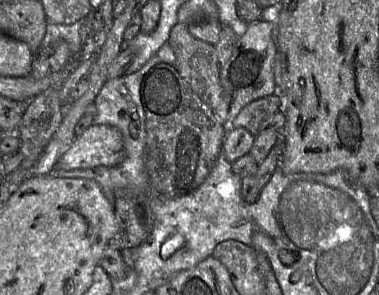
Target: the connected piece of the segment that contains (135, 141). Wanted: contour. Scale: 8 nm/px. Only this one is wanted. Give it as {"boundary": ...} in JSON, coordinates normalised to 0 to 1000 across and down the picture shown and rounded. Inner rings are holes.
{"boundary":[[[443,142],[430,149],[361,241],[277,275],[248,342],[256,383],[243,407],[243,424],[290,424],[306,431],[322,454],[330,536],[309,566],[290,573],[290,600],[301,641],[325,634],[383,637],[393,668],[396,631],[380,549],[380,505],[385,492],[383,376],[369,305],[380,254],[417,210],[433,210],[464,231],[467,200]]]}

